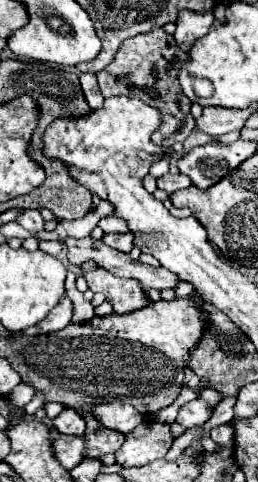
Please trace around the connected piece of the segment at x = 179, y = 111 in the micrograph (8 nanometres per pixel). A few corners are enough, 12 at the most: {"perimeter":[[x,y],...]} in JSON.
{"perimeter":[[163,28],[127,38],[97,74],[105,98],[161,110],[155,144],[195,128],[179,84],[189,56]]}

